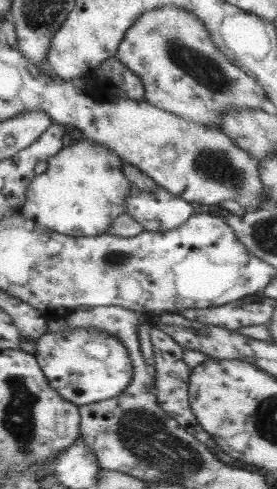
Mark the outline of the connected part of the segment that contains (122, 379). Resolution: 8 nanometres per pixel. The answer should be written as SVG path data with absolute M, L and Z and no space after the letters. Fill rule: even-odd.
M77 327L67 331L45 332L37 337L33 355L47 377L49 385L64 400L69 400L77 406L118 396L129 387L129 382L133 378L133 361L129 357L127 347L119 342L118 336L99 331L97 327ZM89 340L103 342L109 349L109 356L105 360L93 360L87 354L83 354L83 344Z

